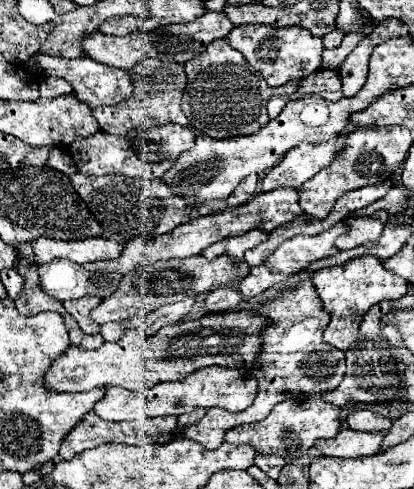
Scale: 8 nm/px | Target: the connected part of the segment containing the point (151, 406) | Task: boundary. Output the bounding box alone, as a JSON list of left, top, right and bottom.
[97,366,257,422]

